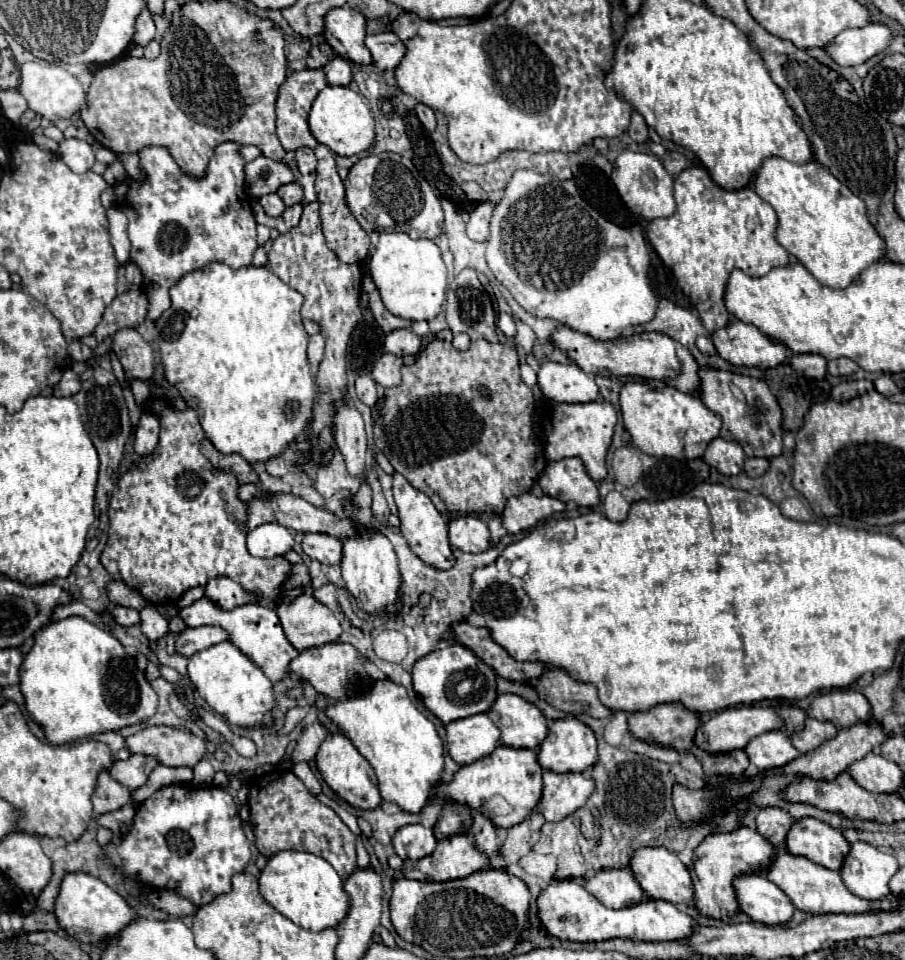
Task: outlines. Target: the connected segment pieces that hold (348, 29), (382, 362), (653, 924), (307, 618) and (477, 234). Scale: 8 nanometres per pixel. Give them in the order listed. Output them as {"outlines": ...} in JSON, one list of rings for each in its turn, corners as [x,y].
{"outlines":[[[[334,8],[324,18],[326,42],[342,58],[354,64],[372,64],[372,54],[366,48],[366,18],[354,8]]],[[[382,354],[382,358],[372,368],[372,378],[376,384],[384,388],[392,388],[400,384],[400,366],[402,358],[394,354]]],[[[574,880],[552,882],[536,900],[538,920],[544,930],[560,940],[574,942],[600,942],[610,938],[632,938],[632,940],[682,940],[692,932],[694,920],[680,912],[670,902],[644,900],[640,904],[612,910],[602,906],[590,892],[586,892]]],[[[300,594],[292,602],[280,602],[276,614],[282,622],[288,642],[298,650],[336,642],[342,634],[338,618],[328,606],[314,600],[312,594]]],[[[482,202],[478,204],[478,208],[470,214],[470,220],[466,224],[466,232],[468,238],[476,240],[476,242],[484,242],[488,240],[488,222],[492,216],[492,204],[490,202]]]]}

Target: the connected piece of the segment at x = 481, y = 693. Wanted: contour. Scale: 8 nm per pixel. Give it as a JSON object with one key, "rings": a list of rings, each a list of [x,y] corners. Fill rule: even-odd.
{"rings":[[[452,644],[444,650],[436,650],[420,658],[414,664],[412,680],[414,680],[414,692],[422,698],[426,710],[432,712],[442,724],[482,714],[490,708],[490,704],[496,698],[494,670],[486,666],[482,660],[478,660],[472,654],[472,650],[460,644]],[[444,686],[446,686],[446,696],[444,696]]]}

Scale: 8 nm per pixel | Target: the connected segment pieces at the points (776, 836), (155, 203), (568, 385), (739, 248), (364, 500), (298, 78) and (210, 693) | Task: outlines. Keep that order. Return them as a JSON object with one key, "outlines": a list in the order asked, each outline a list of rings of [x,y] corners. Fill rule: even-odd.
{"outlines":[[[[760,808],[760,812],[756,814],[756,830],[772,846],[784,846],[790,826],[792,826],[792,816],[780,808]]],[[[220,142],[214,150],[214,156],[210,158],[206,178],[194,180],[180,172],[178,164],[172,160],[172,156],[166,148],[150,146],[140,152],[140,164],[146,172],[146,180],[142,184],[138,184],[132,178],[128,178],[114,186],[116,200],[120,200],[118,208],[128,216],[128,222],[130,222],[128,224],[128,236],[132,242],[130,260],[134,264],[138,264],[138,268],[144,274],[146,296],[150,300],[150,308],[148,308],[150,320],[158,320],[160,314],[170,308],[168,290],[186,272],[198,270],[214,260],[222,262],[234,270],[252,264],[254,252],[258,250],[260,244],[256,240],[256,220],[254,220],[250,200],[246,194],[246,174],[244,174],[246,160],[242,158],[240,148],[242,146],[236,142]]],[[[546,362],[538,370],[542,394],[554,402],[596,402],[600,398],[594,375],[586,374],[576,364]]],[[[690,166],[674,178],[674,198],[678,204],[676,212],[668,218],[658,218],[648,222],[646,236],[654,246],[654,250],[658,252],[658,256],[662,258],[662,262],[676,276],[676,282],[682,288],[682,292],[696,306],[704,328],[710,334],[714,334],[716,330],[724,328],[730,322],[730,314],[724,306],[724,288],[730,272],[734,268],[740,268],[748,276],[764,276],[776,266],[786,266],[790,262],[790,254],[774,238],[776,220],[778,220],[774,208],[748,186],[740,190],[726,190],[710,178],[706,168]]],[[[362,482],[358,494],[354,496],[354,502],[356,502],[360,508],[370,508],[370,504],[372,504],[372,488],[370,488],[366,482]]],[[[306,68],[300,72],[292,72],[286,78],[286,82],[282,84],[280,94],[278,94],[278,104],[276,104],[276,134],[286,152],[296,150],[300,146],[308,146],[308,148],[318,146],[316,138],[310,134],[310,128],[308,128],[308,112],[310,112],[314,98],[318,96],[318,92],[326,86],[328,86],[328,80],[326,80],[326,74],[322,68],[318,68],[318,70]]],[[[230,640],[196,652],[188,662],[188,676],[206,704],[228,724],[260,726],[272,722],[272,682]]]]}

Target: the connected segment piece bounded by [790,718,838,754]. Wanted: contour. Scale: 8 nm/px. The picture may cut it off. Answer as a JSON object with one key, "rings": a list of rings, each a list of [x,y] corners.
{"rings":[[[808,718],[804,730],[794,732],[790,736],[790,742],[800,754],[806,754],[806,752],[816,750],[824,740],[836,736],[836,732],[838,732],[838,728],[834,724],[822,722],[822,720],[816,720],[816,718]]]}

